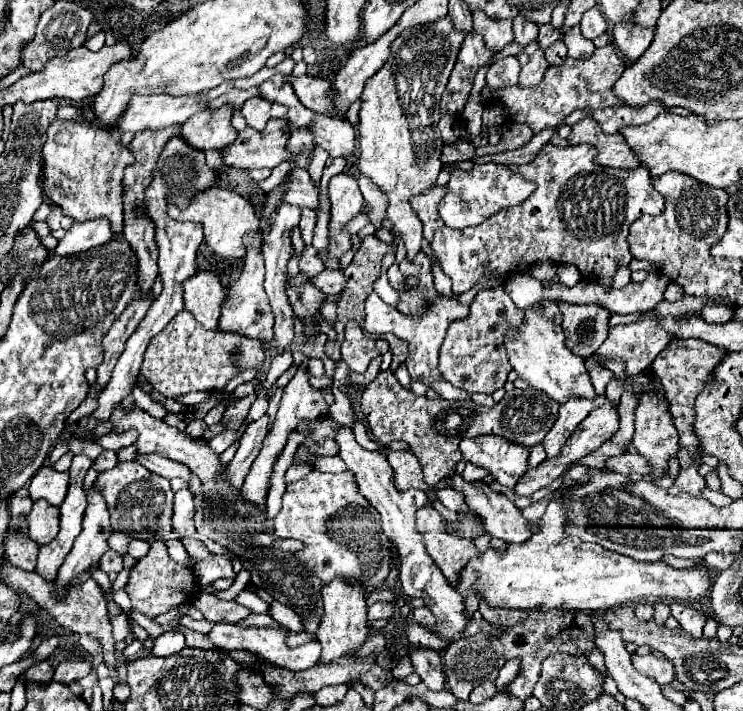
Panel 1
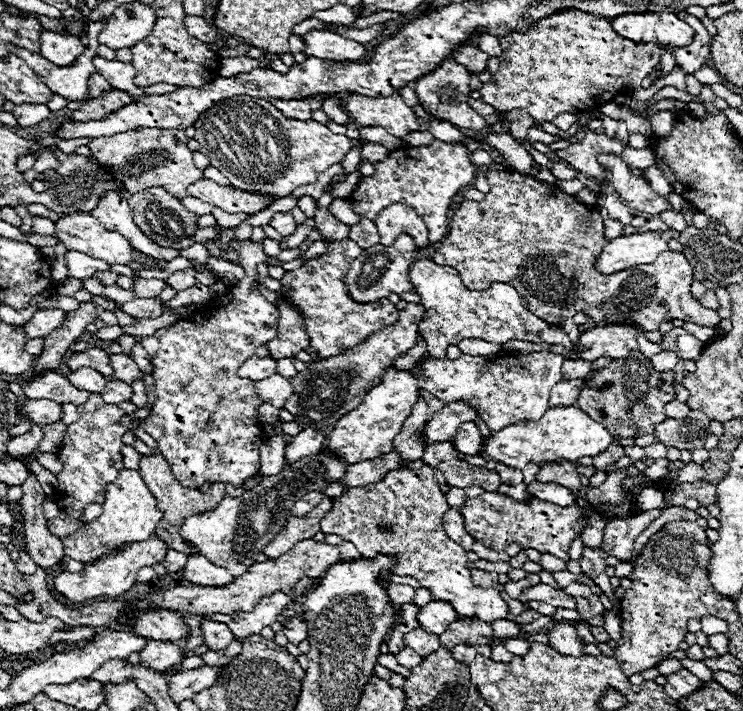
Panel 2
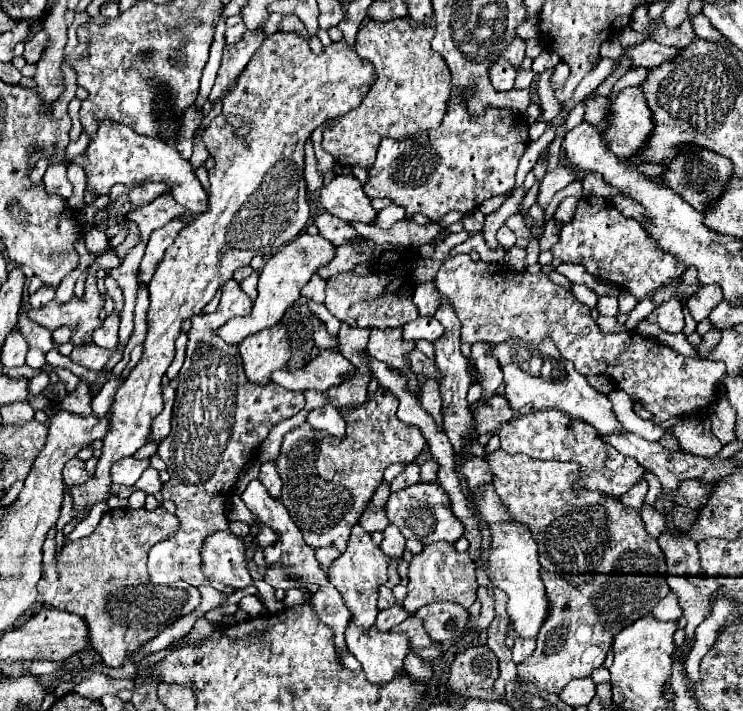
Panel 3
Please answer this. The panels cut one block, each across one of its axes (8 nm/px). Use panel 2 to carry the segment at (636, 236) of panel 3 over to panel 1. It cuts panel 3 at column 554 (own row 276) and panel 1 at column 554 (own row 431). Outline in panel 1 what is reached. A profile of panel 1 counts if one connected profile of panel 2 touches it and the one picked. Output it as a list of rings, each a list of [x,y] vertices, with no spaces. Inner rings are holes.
[[[544,144],[544,148],[528,164],[506,164],[514,174],[536,184],[536,190],[518,206],[504,208],[478,226],[464,230],[440,228],[434,232],[430,248],[434,250],[442,270],[452,278],[452,292],[462,294],[478,284],[484,276],[504,278],[516,272],[526,272],[538,260],[550,260],[554,264],[574,264],[578,266],[586,282],[596,282],[606,290],[612,290],[612,276],[616,270],[630,264],[632,254],[628,248],[628,226],[642,214],[664,212],[664,196],[652,186],[652,176],[648,168],[638,166],[632,170],[608,168],[594,162],[598,150],[590,144],[578,144],[560,148],[554,144]]]

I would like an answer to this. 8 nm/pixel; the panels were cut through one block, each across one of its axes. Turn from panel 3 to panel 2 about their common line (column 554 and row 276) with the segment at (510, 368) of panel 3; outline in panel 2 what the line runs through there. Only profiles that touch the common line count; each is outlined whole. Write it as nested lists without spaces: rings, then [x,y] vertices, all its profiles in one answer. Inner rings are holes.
[[[400,234],[398,240],[394,240],[392,246],[382,246],[382,244],[376,244],[368,250],[364,250],[354,262],[352,262],[352,268],[348,270],[348,276],[344,278],[348,282],[348,292],[350,296],[360,302],[360,304],[366,304],[366,302],[376,302],[380,298],[386,298],[388,294],[400,294],[400,292],[410,292],[414,290],[412,282],[410,282],[410,264],[416,260],[416,246],[414,246],[414,240],[412,236],[408,234]]]

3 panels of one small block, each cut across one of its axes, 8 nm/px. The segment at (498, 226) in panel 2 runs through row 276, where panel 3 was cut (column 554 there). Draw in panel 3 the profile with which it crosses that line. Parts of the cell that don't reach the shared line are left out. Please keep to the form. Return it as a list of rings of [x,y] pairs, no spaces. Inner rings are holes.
[[[494,450],[490,456],[488,456],[488,464],[490,464],[490,470],[494,474],[494,488],[496,488],[496,494],[500,496],[502,504],[512,512],[512,516],[524,524],[528,524],[536,544],[538,544],[538,554],[540,554],[540,566],[542,566],[542,580],[544,580],[544,588],[546,588],[546,596],[548,596],[548,602],[550,602],[550,610],[548,610],[548,616],[538,632],[538,646],[536,650],[532,652],[532,656],[528,656],[524,662],[518,664],[518,678],[520,680],[530,680],[530,682],[536,682],[542,690],[548,690],[548,692],[560,692],[570,680],[574,678],[588,678],[592,674],[592,670],[600,668],[608,650],[610,650],[610,642],[612,642],[612,636],[616,636],[616,632],[620,632],[620,628],[626,628],[628,624],[632,624],[634,620],[638,620],[640,616],[646,616],[648,612],[654,610],[654,606],[658,604],[660,598],[664,598],[668,594],[668,584],[666,584],[666,576],[656,576],[656,574],[666,574],[666,560],[664,560],[664,554],[660,552],[658,548],[658,542],[654,538],[650,538],[644,530],[644,522],[640,518],[640,514],[636,510],[630,510],[630,508],[624,508],[620,500],[608,500],[608,496],[600,496],[600,492],[580,492],[580,496],[572,496],[572,480],[576,480],[576,466],[572,464],[564,464],[564,462],[552,462],[552,460],[532,460],[530,456],[524,456],[524,454],[516,454],[516,456],[508,456],[506,452],[500,452],[500,450]],[[566,572],[604,572],[604,574],[566,574]],[[612,572],[624,572],[624,574],[632,574],[632,576],[606,576],[606,574],[612,574]]]

